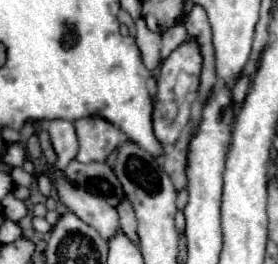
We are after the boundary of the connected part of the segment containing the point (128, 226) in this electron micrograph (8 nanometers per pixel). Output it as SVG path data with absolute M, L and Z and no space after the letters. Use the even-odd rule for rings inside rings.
M124 198L122 204L120 204L116 210L118 210L118 214L120 214L120 228L122 228L122 232L124 232L134 244L138 244L138 236L136 236L136 218L134 218L134 210L132 210L128 198Z

